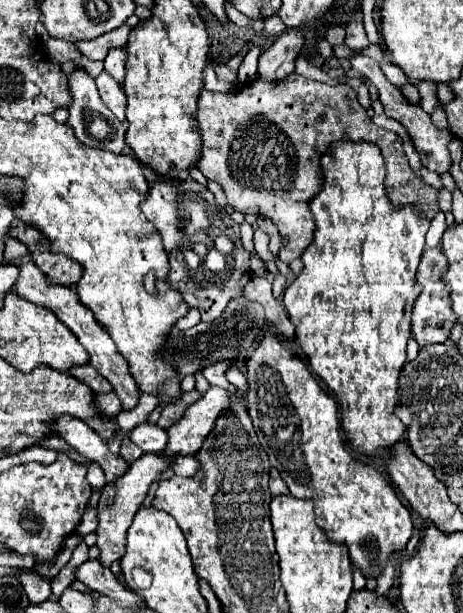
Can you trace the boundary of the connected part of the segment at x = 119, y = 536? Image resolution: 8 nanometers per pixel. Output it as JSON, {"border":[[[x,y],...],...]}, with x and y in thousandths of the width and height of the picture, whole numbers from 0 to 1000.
{"border":[[[330,739],[309,742],[305,749],[287,752],[274,765],[274,772],[266,778],[257,778],[248,788],[231,788],[218,798],[218,814],[210,824],[214,834],[214,860],[210,860],[210,892],[218,899],[214,915],[227,925],[240,925],[244,915],[261,912],[270,902],[270,876],[274,876],[274,863],[296,837],[296,830],[305,827],[322,791],[361,765],[361,749],[356,746],[339,746]]]}

